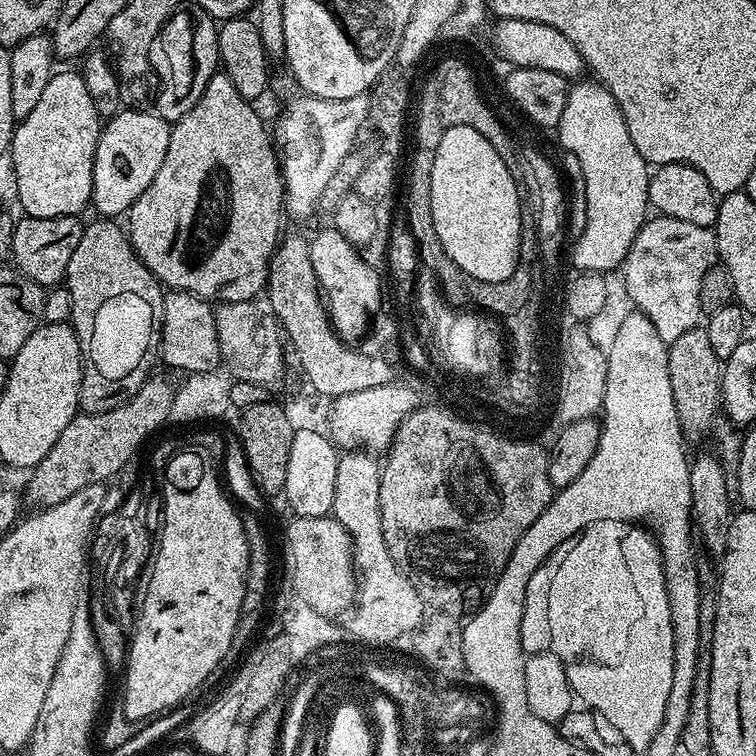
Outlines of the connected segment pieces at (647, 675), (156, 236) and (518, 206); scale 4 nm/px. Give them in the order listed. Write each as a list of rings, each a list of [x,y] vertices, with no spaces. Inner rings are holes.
[[[600,520],[583,529],[571,541],[569,553],[558,567],[558,574],[553,578],[549,610],[550,629],[553,635],[551,651],[564,662],[566,678],[579,703],[591,709],[605,725],[608,723],[617,732],[615,735],[629,744],[636,754],[647,753],[650,742],[654,742],[654,734],[658,734],[658,726],[662,726],[662,718],[666,714],[666,701],[670,698],[670,685],[674,679],[674,622],[670,622],[670,598],[666,594],[664,558],[655,535],[647,527],[627,520]]]
[[[222,70],[213,72],[211,78],[206,82],[202,98],[194,102],[194,106],[183,116],[182,119],[172,124],[170,134],[170,146],[166,146],[166,159],[163,160],[158,174],[154,174],[154,182],[146,186],[146,190],[127,209],[128,224],[126,231],[132,248],[138,254],[138,258],[145,266],[156,275],[165,289],[178,292],[189,292],[195,296],[201,296],[209,302],[220,304],[242,302],[243,300],[255,301],[259,292],[265,291],[268,282],[268,264],[272,260],[278,241],[281,239],[280,216],[284,212],[284,177],[280,171],[278,153],[274,147],[273,137],[264,129],[260,116],[255,112],[253,105],[234,90],[234,82]]]
[[[450,126],[441,141],[438,142],[437,152],[434,154],[433,170],[430,173],[430,214],[434,233],[438,234],[438,242],[442,242],[445,250],[457,266],[470,278],[482,282],[506,282],[510,274],[514,274],[516,265],[520,263],[520,247],[522,239],[522,193],[514,182],[510,170],[506,170],[506,162],[470,126]]]

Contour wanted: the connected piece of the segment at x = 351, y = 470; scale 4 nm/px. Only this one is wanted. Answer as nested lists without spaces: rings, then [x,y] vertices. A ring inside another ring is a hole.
[[[348,450],[340,456],[338,462],[338,478],[334,478],[334,502],[332,503],[331,515],[335,516],[338,522],[350,534],[352,539],[352,560],[356,563],[356,571],[362,577],[358,584],[358,591],[354,601],[354,607],[347,617],[348,628],[360,640],[365,640],[365,645],[376,646],[381,640],[388,644],[391,640],[400,640],[416,631],[424,623],[426,605],[424,600],[410,586],[406,574],[390,558],[390,550],[386,550],[386,542],[382,538],[382,514],[378,502],[378,486],[380,485],[380,470],[382,464],[373,453],[367,450]]]

